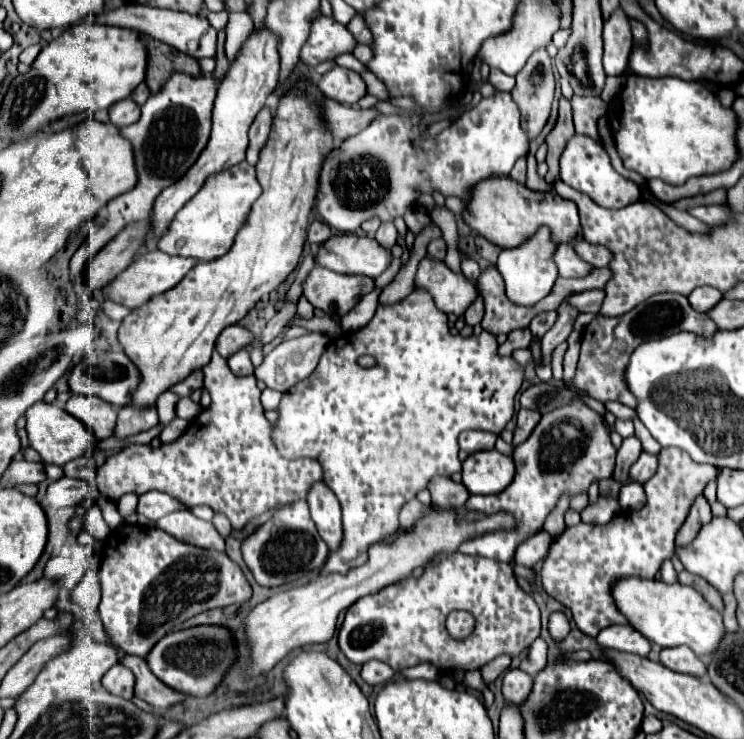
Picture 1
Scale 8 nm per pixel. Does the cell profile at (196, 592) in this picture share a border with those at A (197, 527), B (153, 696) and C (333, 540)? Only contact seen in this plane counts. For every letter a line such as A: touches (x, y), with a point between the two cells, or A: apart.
A: touches (192, 543)
B: touches (134, 655)
C: apart

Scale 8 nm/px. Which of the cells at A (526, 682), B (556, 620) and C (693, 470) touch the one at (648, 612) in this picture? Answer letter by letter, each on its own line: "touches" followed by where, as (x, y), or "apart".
A: apart
B: apart
C: touches (614, 597)

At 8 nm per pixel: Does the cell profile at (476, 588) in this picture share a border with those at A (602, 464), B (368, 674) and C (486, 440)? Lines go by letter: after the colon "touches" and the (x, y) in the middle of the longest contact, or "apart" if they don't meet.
A: touches (482, 557)
B: touches (382, 661)
C: apart

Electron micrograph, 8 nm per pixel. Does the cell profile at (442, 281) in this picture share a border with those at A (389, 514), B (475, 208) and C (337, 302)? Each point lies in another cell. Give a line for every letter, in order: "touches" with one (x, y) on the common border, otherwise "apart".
A: touches (432, 299)
B: apart
C: apart

